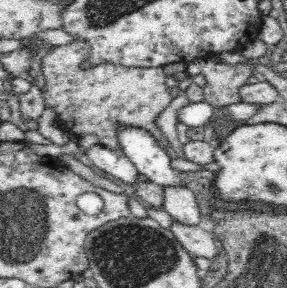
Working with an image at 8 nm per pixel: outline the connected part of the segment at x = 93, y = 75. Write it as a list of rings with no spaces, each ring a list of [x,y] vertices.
[[[77,40],[68,45],[53,47],[53,51],[42,58],[40,70],[46,78],[44,102],[46,106],[52,106],[55,109],[60,126],[71,136],[97,134],[100,143],[109,148],[119,149],[117,135],[115,135],[115,126],[119,124],[139,126],[143,130],[148,130],[157,140],[163,139],[163,134],[155,126],[155,118],[169,106],[172,100],[171,89],[165,85],[166,77],[163,68],[125,66],[112,62],[101,62],[93,66],[89,62],[91,51],[89,42]]]

